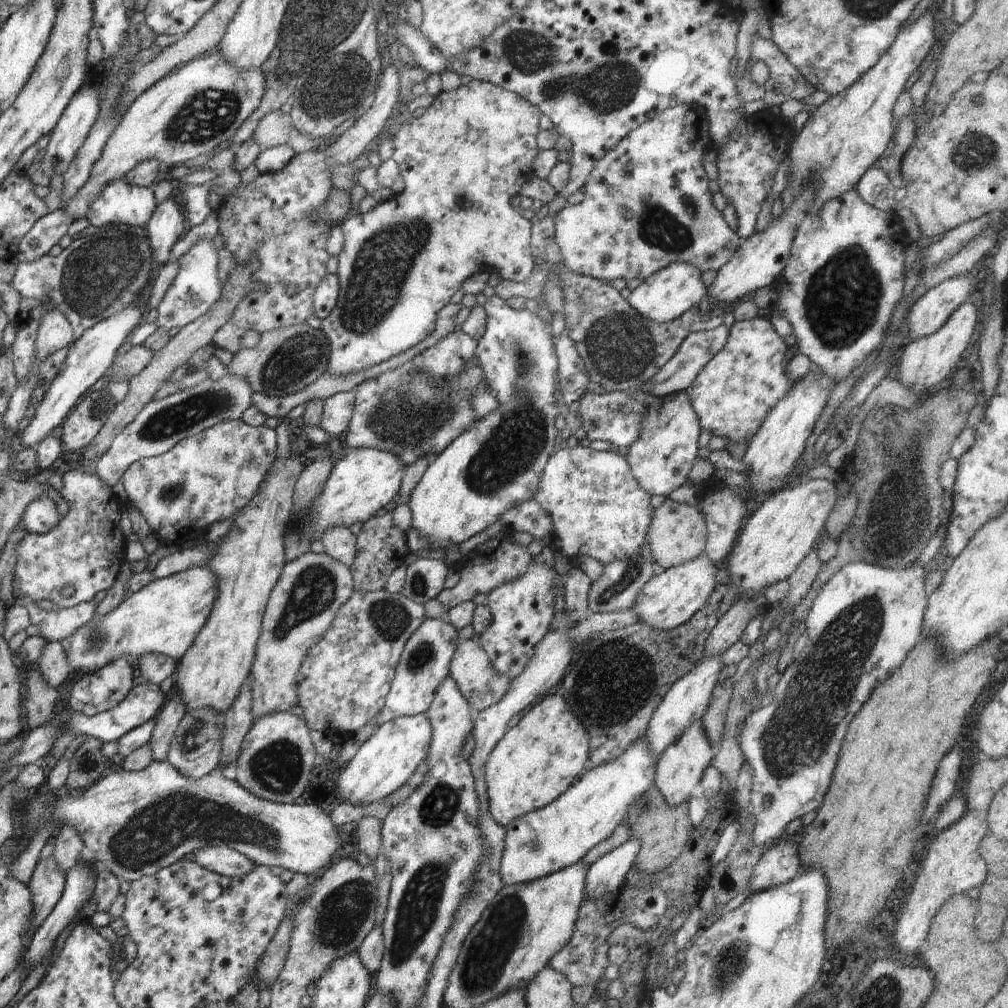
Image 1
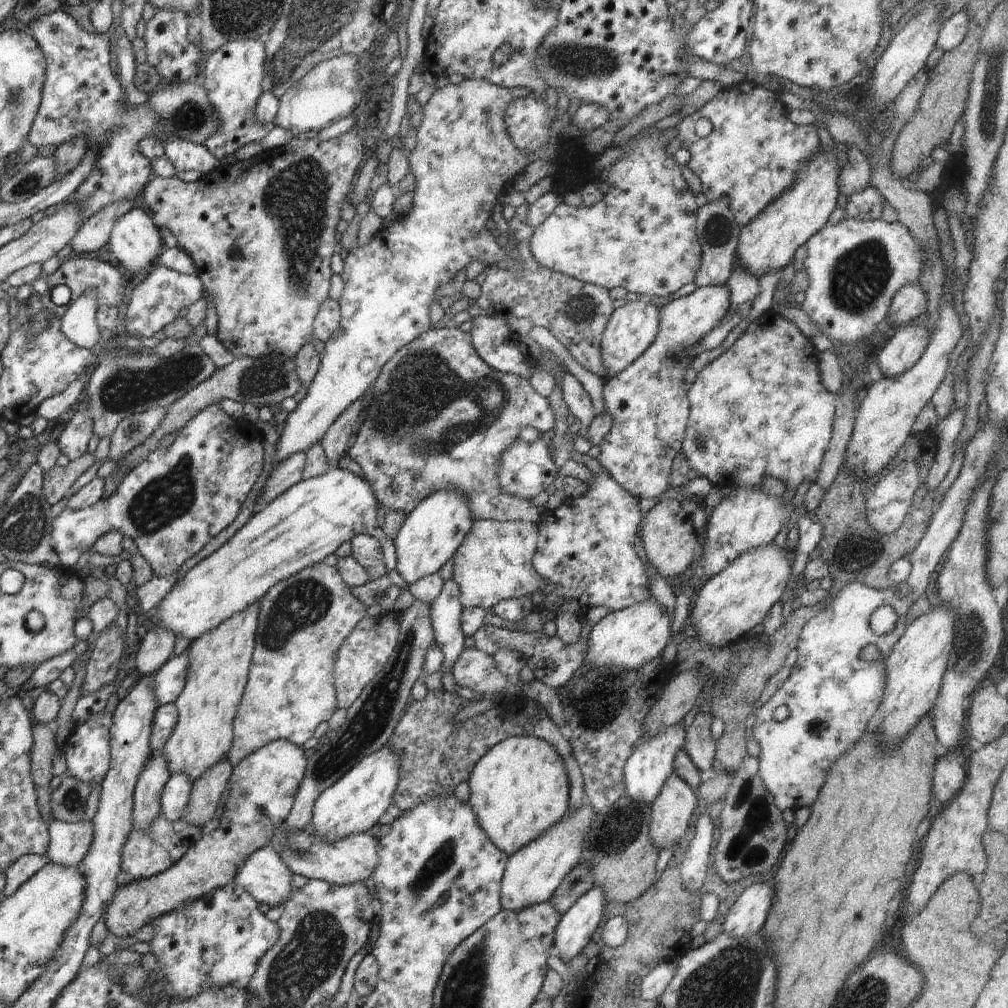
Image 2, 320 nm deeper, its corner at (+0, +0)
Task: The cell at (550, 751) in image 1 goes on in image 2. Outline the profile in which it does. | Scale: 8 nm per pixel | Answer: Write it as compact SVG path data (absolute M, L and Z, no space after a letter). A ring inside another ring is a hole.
M532 734L509 736L506 740L496 743L477 760L467 781L470 787L468 802L477 818L478 826L508 858L558 824L569 809L569 778L563 760L549 742Z

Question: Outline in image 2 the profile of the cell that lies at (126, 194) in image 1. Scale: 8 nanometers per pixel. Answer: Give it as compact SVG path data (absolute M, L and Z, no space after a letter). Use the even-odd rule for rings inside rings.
M132 209L115 222L108 244L128 273L142 277L157 264L164 248L158 231L152 217Z

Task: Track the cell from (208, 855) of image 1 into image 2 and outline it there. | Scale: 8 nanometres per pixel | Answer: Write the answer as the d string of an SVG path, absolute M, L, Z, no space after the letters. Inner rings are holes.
M270 846L254 851L239 866L235 884L241 886L259 903L268 906L284 904L294 890L293 872Z

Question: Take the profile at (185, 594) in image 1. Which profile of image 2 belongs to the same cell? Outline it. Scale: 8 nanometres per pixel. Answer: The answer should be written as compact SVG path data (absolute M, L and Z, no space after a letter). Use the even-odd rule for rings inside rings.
M332 467L323 475L301 480L284 494L270 501L262 510L254 513L228 542L208 558L200 561L159 602L158 625L164 625L176 636L184 636L194 641L201 634L216 628L226 619L247 609L280 581L299 573L303 568L322 562L326 556L334 554L341 544L352 540L357 534L367 534L377 538L382 544L385 565L389 572L396 568L397 554L395 542L390 540L382 527L378 526L379 500L370 482L346 469Z

